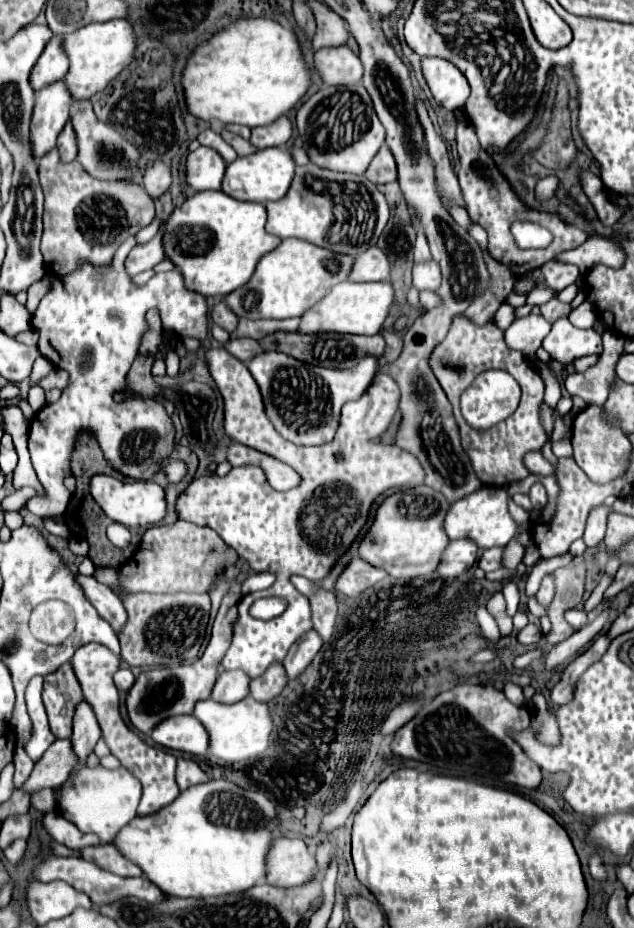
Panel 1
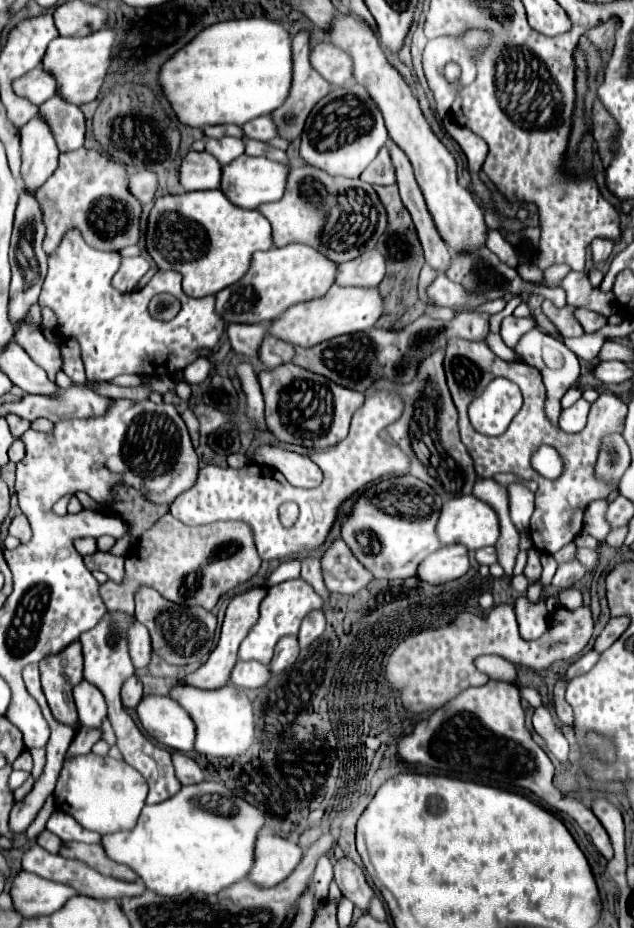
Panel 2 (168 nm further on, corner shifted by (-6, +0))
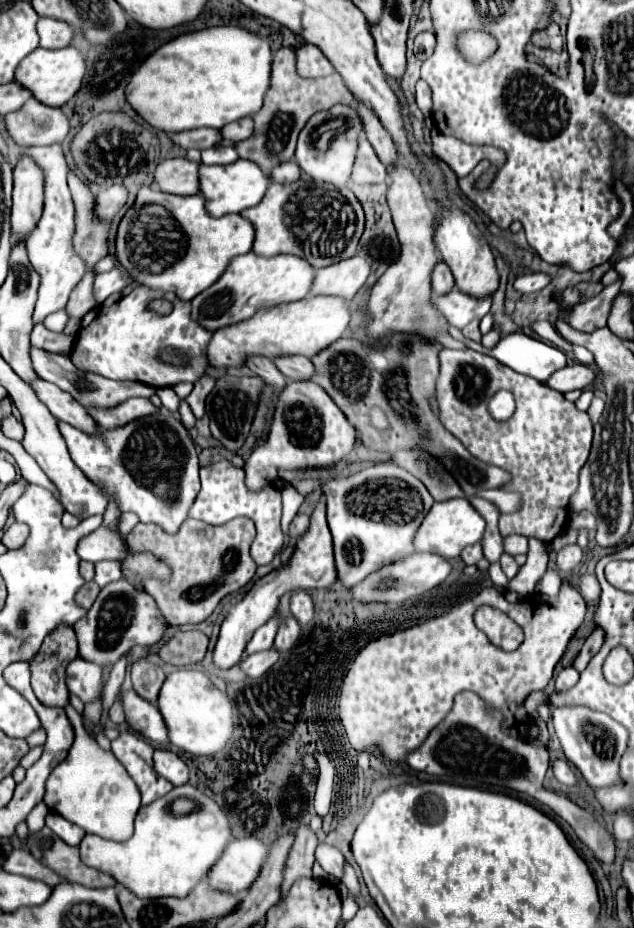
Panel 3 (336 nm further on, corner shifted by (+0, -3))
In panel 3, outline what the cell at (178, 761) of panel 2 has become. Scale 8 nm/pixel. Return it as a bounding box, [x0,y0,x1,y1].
[154,749,188,785]

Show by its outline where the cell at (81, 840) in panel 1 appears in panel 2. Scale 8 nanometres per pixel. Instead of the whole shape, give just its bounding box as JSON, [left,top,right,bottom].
[46,810,100,844]

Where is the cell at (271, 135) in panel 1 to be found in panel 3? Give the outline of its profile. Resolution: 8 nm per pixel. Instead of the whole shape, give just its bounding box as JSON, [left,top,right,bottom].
[220,117,254,141]

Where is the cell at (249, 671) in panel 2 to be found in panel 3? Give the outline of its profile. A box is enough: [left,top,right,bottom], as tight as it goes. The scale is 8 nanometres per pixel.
[240,649,278,679]

